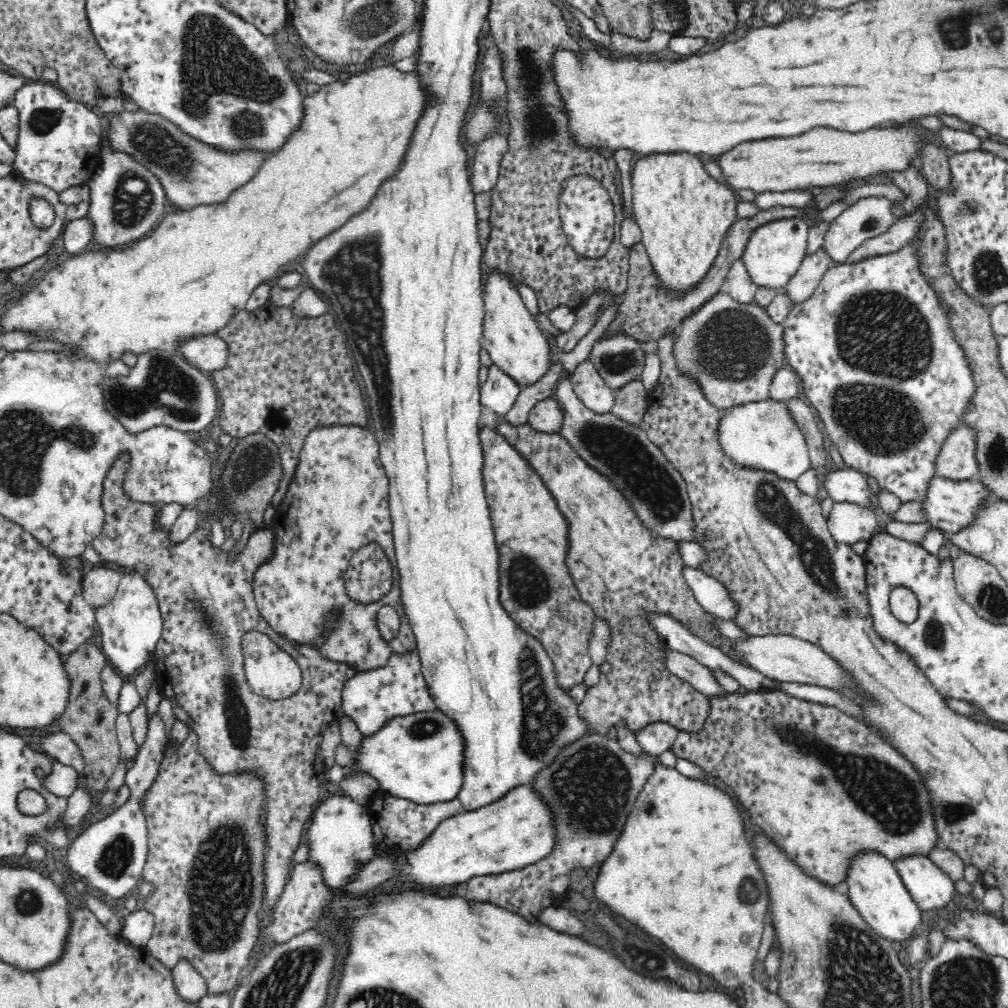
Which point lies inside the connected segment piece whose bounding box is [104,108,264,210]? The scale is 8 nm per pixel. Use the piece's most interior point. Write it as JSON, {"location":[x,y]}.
{"location":[192,174]}

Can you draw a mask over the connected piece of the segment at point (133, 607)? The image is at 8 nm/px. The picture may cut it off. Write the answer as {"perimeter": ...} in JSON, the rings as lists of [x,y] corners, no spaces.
{"perimeter":[[[125,574],[119,582],[115,597],[106,606],[97,611],[97,622],[100,626],[101,652],[108,665],[119,676],[130,678],[136,671],[154,659],[160,637],[163,631],[162,615],[154,593],[142,577]]]}

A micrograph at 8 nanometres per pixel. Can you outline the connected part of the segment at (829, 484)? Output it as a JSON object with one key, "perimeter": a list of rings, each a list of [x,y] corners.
{"perimeter":[[[850,467],[844,469],[838,468],[838,470],[833,470],[831,473],[827,474],[824,485],[828,491],[829,497],[834,502],[851,502],[870,511],[874,508],[874,502],[872,502],[874,493],[872,493],[872,488],[868,485],[868,478],[866,478],[865,472]]]}

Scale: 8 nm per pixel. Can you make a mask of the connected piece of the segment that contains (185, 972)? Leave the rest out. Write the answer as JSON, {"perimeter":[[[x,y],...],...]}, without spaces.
{"perimeter":[[[180,956],[174,965],[173,975],[178,992],[184,998],[201,999],[209,993],[206,979],[189,958]]]}

